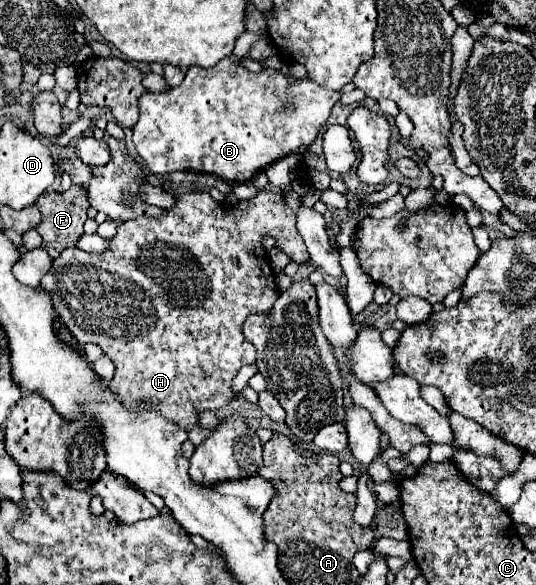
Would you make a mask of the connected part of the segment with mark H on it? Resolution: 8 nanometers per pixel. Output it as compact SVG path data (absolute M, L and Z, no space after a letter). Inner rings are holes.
M259 191L253 199L249 201L239 201L235 207L225 211L225 205L215 203L211 199L209 193L185 193L177 199L177 203L169 209L169 213L165 217L153 219L153 217L139 217L137 221L125 221L117 227L115 237L111 239L109 249L103 255L93 255L93 253L85 253L79 247L69 247L65 249L57 259L53 259L53 265L49 269L49 273L41 279L41 289L45 289L51 295L53 307L57 311L57 315L63 319L63 323L67 325L69 331L75 333L75 339L85 345L85 343L95 343L99 345L105 355L115 363L115 377L109 383L109 389L121 397L121 403L125 405L125 409L133 409L133 411L141 411L141 409L153 409L159 415L163 415L167 421L179 425L185 431L191 431L193 427L199 425L199 413L201 411L217 411L227 407L233 399L235 393L231 389L231 383L237 375L237 371L243 365L255 363L255 347L245 339L241 325L247 319L247 315L251 313L259 313L259 311L269 311L273 307L273 303L279 297L277 291L277 283L273 277L273 269L269 265L267 253L261 245L261 239L265 235L271 233L273 229L273 211L291 211L285 203L283 203L283 195L275 193L275 191Z

